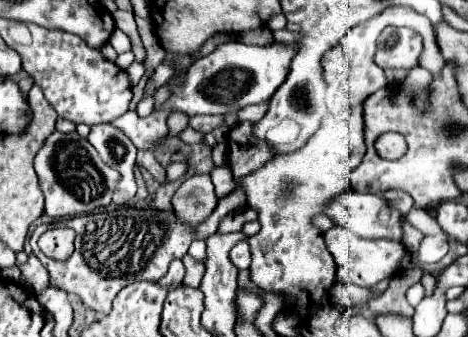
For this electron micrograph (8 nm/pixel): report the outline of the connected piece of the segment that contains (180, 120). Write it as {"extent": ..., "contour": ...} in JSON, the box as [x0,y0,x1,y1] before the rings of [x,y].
{"extent":[167,111,189,137],"contour":[[[173,111],[167,120],[169,135],[176,137],[185,128],[189,127],[189,117],[179,111]]]}

